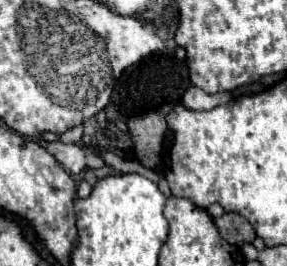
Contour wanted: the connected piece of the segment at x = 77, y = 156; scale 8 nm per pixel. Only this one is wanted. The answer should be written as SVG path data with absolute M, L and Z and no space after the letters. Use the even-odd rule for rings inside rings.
M49 143L47 151L69 171L79 175L83 169L91 167L91 169L99 169L103 167L103 159L91 153L85 153L85 149L81 145L65 145L65 143Z

